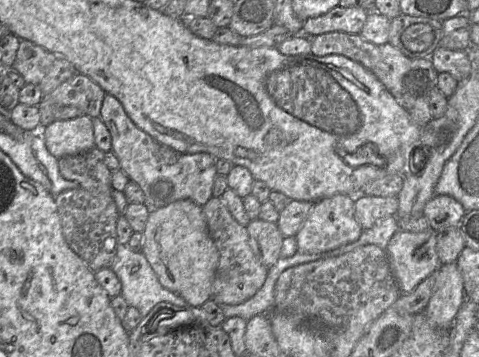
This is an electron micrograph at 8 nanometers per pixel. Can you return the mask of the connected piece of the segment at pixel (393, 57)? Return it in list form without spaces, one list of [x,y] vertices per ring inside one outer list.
[[[328,32],[309,38],[312,39],[311,54],[315,56],[343,55],[371,71],[408,112],[417,126],[422,128],[433,119],[429,108],[429,94],[437,86],[438,72],[430,58],[409,58],[389,43],[376,45],[363,39],[360,34]]]

